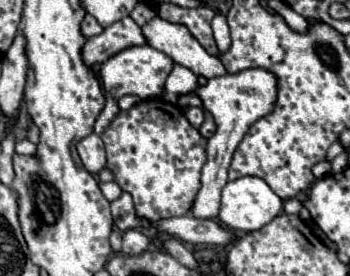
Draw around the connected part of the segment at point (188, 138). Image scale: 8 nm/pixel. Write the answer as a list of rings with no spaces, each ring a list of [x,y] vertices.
[[[165,98],[157,100],[141,100],[133,108],[119,112],[109,128],[101,134],[105,152],[107,152],[107,168],[113,172],[115,182],[121,190],[127,190],[133,196],[137,214],[151,222],[171,216],[183,216],[191,210],[193,200],[201,188],[201,168],[207,160],[207,138],[199,134],[197,128],[189,124],[183,114],[183,108],[167,102]]]

